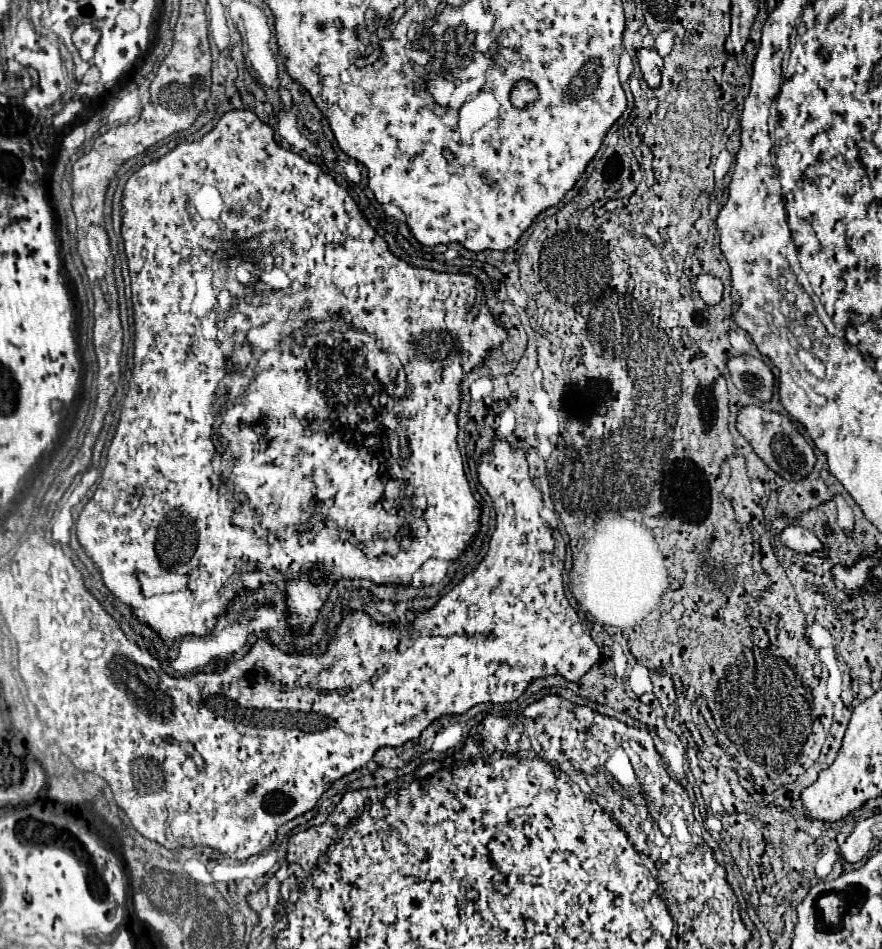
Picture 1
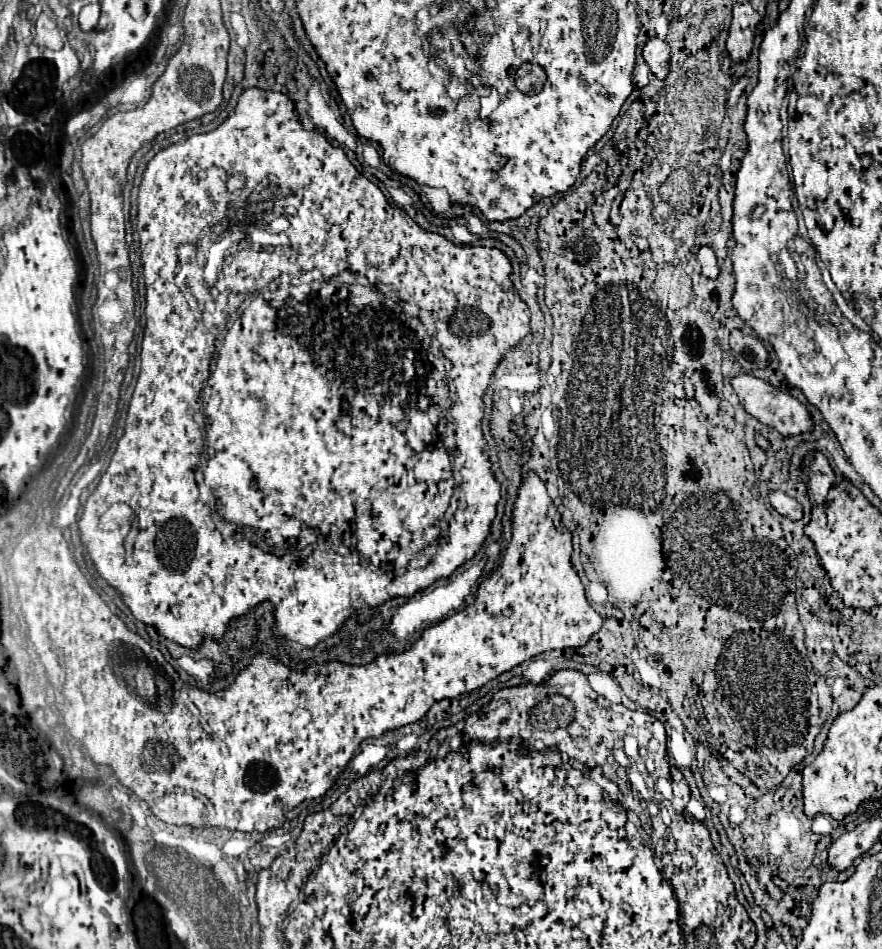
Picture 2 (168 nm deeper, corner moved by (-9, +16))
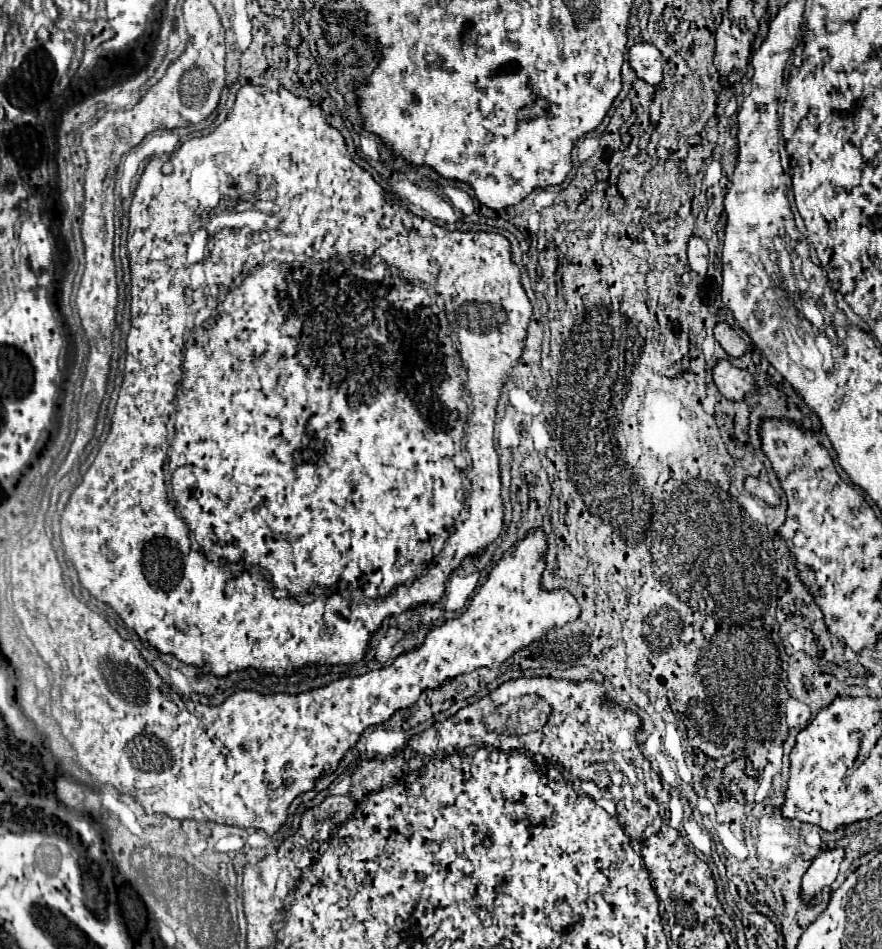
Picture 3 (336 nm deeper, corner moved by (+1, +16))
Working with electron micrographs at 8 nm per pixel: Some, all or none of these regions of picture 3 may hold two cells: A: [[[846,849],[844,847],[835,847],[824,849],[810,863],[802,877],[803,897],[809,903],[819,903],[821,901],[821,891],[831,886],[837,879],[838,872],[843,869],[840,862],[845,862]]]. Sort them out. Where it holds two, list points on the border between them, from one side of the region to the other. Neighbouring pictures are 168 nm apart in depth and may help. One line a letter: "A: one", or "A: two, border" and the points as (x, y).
A: one

